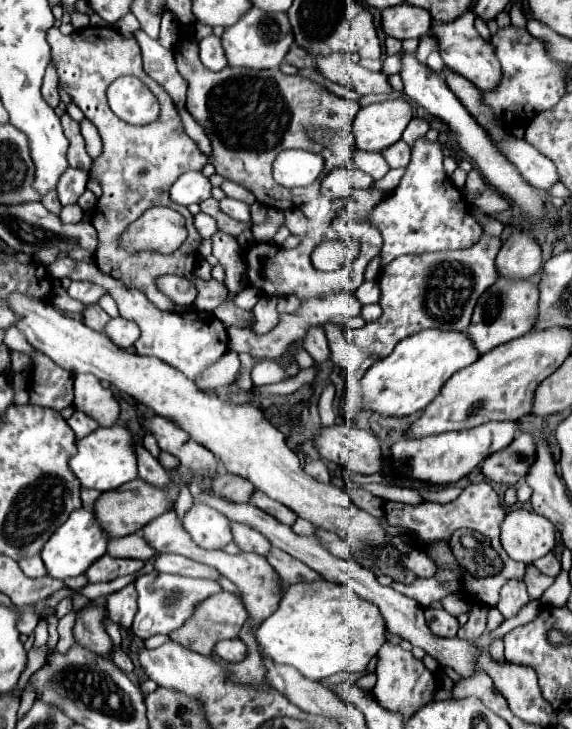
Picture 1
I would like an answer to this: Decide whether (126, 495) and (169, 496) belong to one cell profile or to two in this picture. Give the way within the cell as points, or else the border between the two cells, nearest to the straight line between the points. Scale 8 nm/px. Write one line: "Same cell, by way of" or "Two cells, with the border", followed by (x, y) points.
Same cell, by way of (147, 501)

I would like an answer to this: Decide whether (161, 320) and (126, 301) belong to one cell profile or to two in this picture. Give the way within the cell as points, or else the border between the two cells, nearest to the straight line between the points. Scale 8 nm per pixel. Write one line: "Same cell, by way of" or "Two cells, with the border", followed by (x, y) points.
Same cell, by way of (142, 312)

